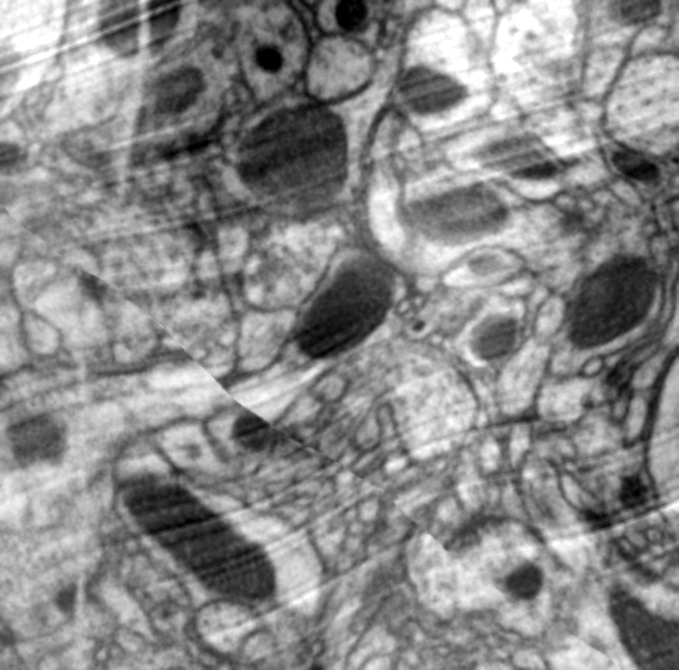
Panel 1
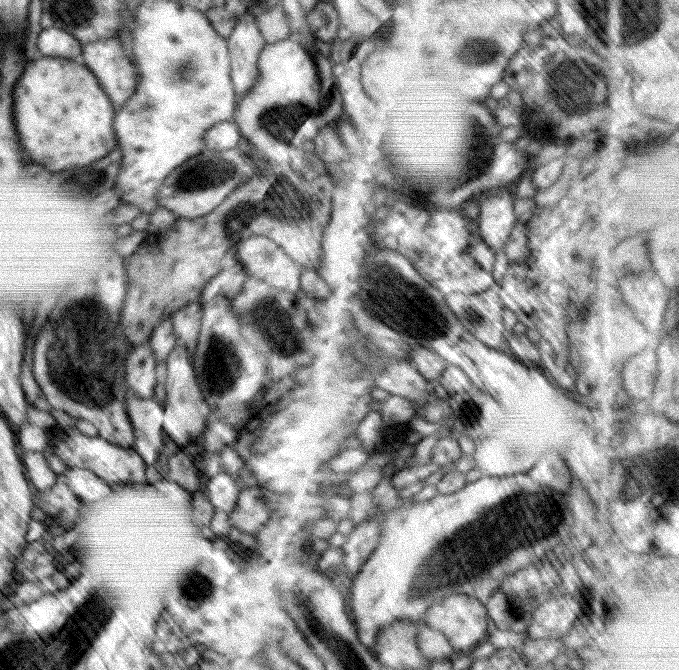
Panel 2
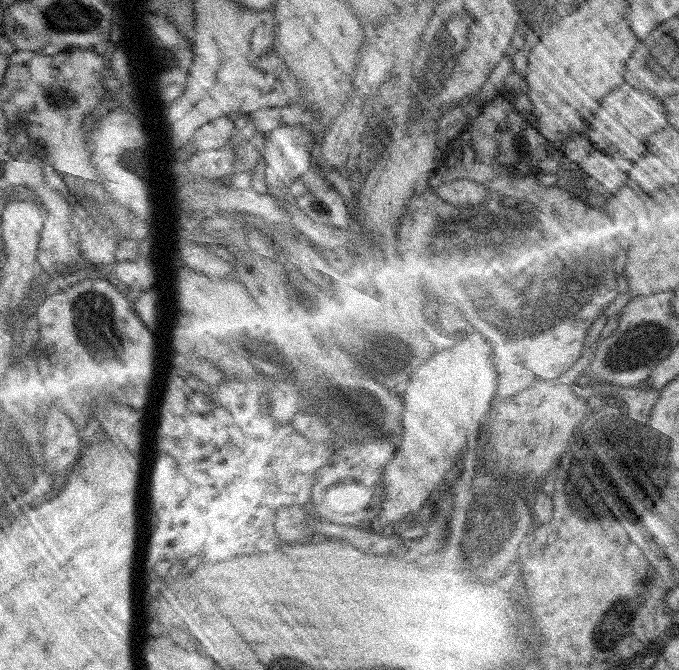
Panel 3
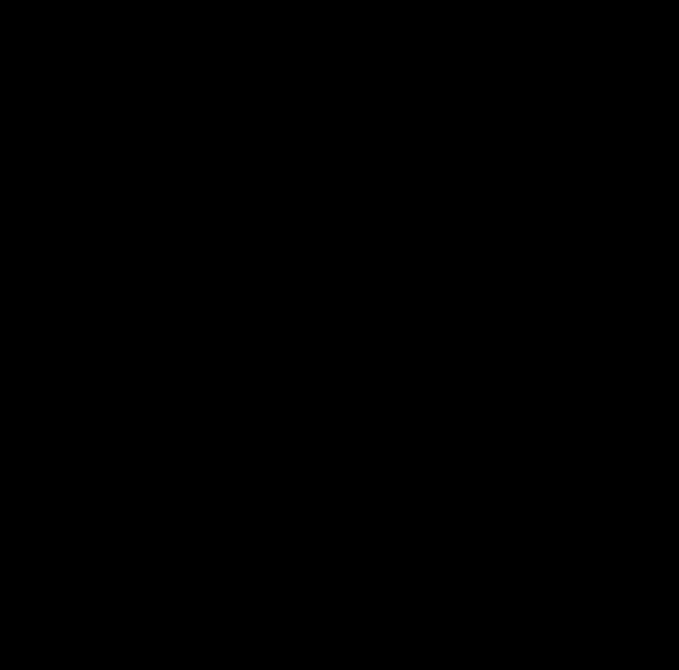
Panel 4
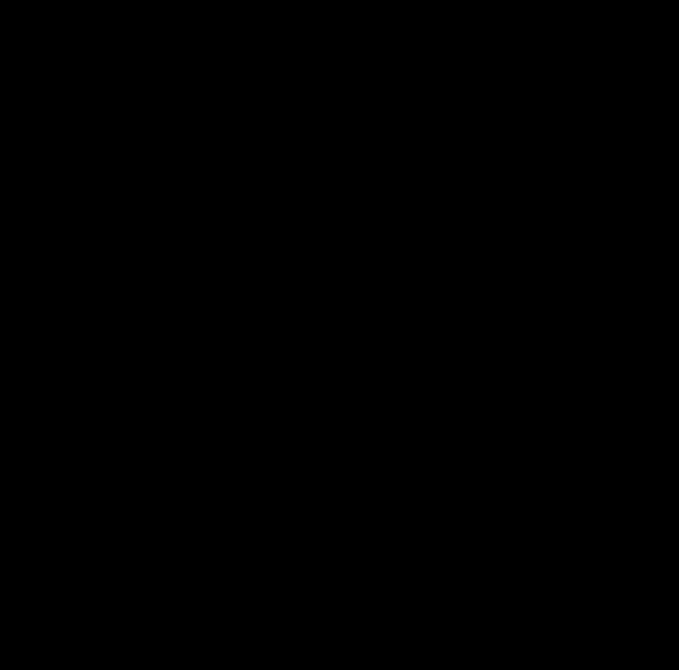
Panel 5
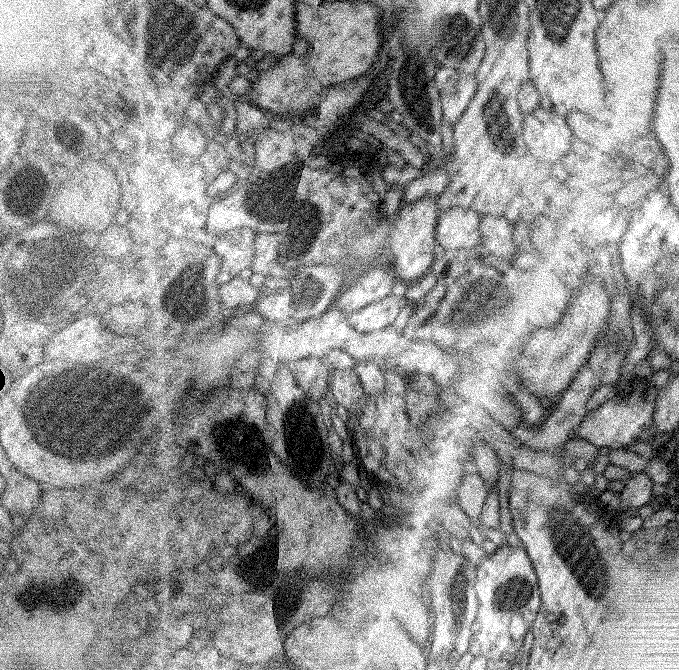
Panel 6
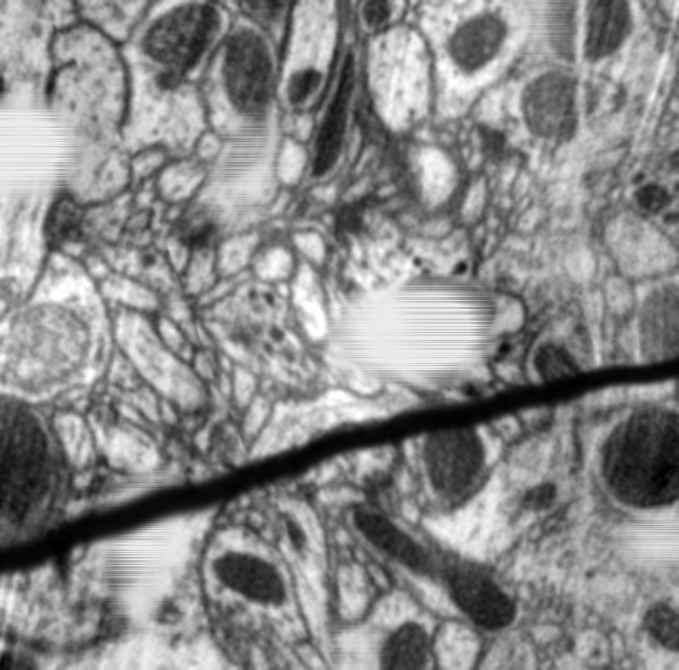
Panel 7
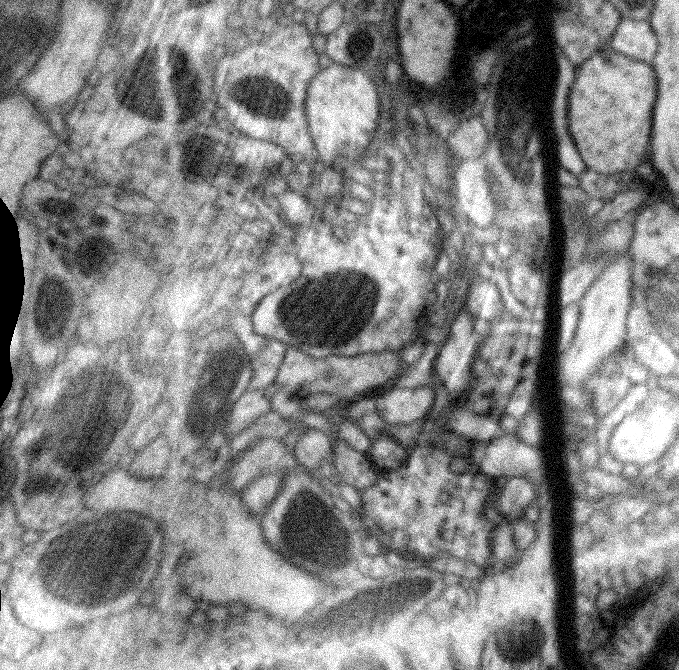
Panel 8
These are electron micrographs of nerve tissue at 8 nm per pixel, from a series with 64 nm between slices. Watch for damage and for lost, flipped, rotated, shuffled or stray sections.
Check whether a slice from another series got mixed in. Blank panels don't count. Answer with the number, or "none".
3

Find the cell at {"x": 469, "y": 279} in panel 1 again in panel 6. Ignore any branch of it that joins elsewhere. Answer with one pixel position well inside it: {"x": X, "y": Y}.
{"x": 457, "y": 230}

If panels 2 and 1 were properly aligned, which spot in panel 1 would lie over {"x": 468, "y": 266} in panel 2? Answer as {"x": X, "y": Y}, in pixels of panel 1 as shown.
{"x": 267, "y": 278}

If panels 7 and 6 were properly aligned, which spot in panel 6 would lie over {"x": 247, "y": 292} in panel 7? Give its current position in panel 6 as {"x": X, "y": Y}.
{"x": 473, "y": 260}

